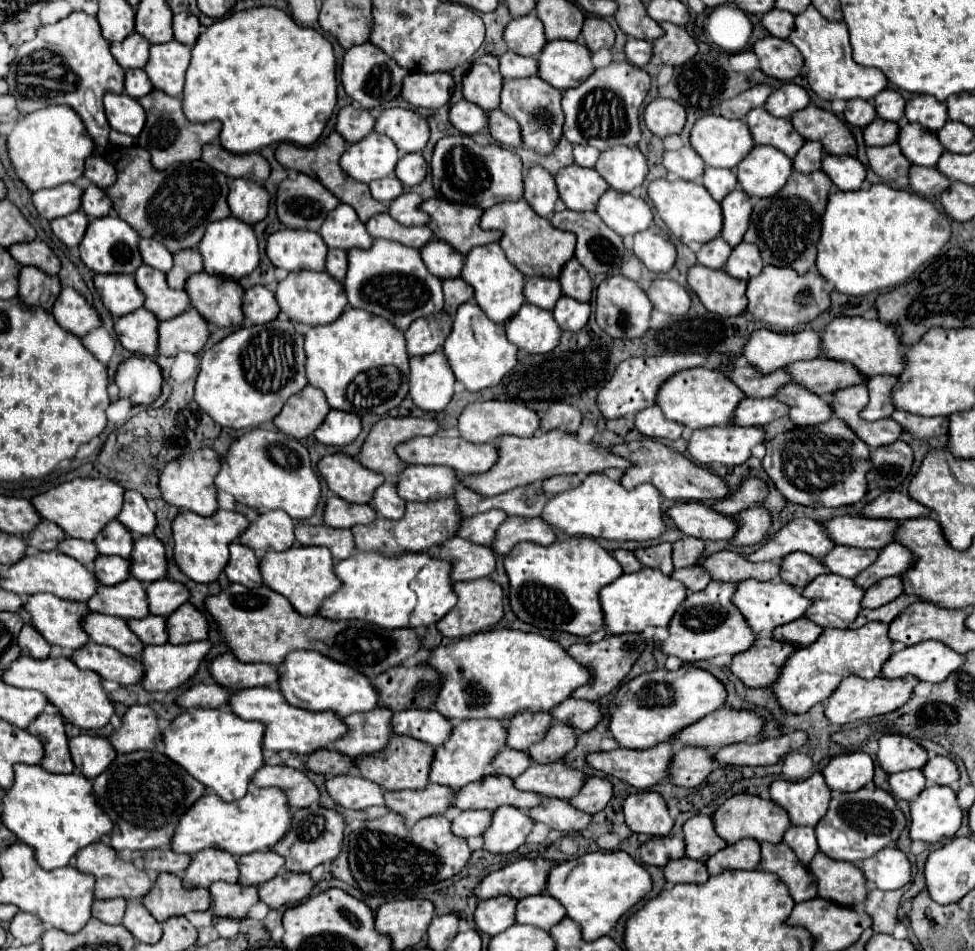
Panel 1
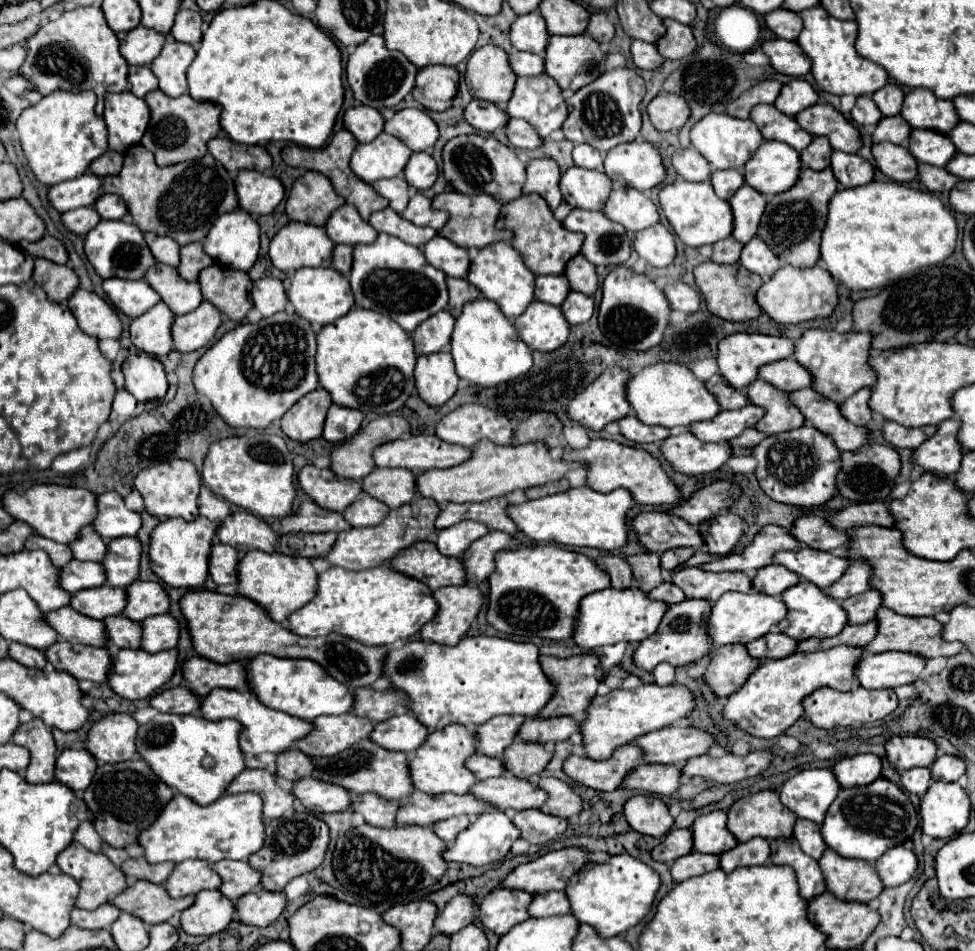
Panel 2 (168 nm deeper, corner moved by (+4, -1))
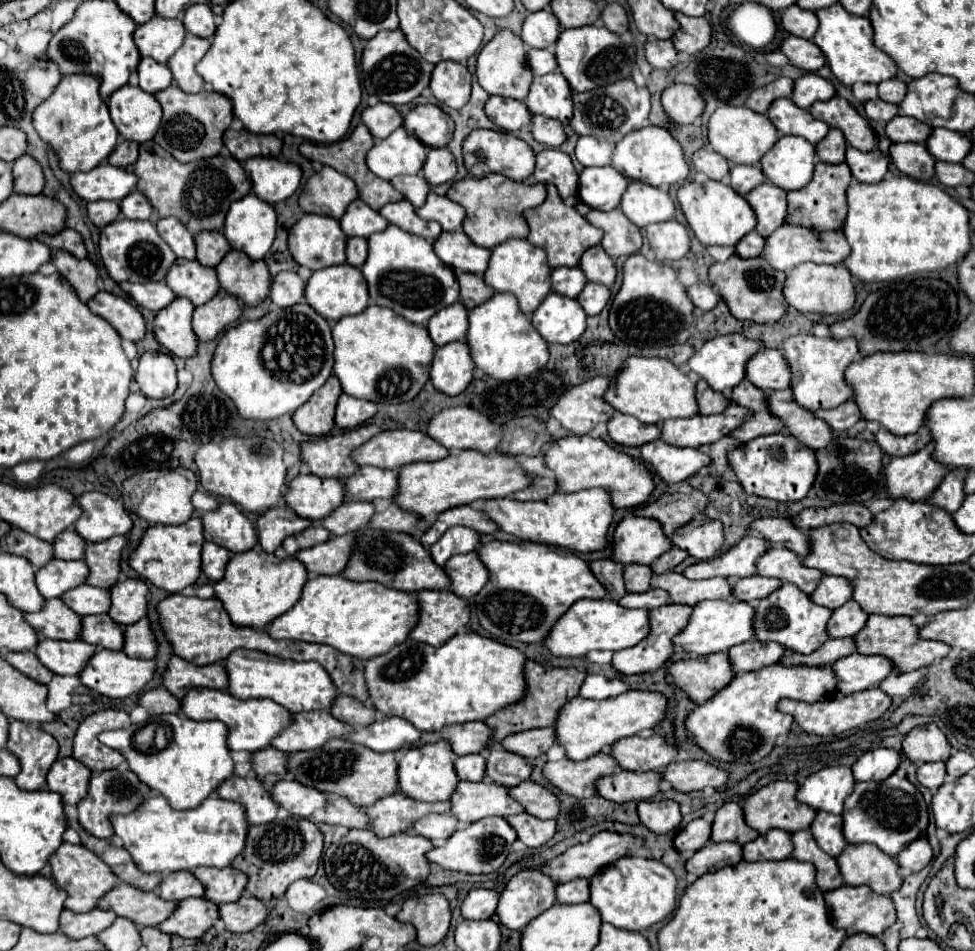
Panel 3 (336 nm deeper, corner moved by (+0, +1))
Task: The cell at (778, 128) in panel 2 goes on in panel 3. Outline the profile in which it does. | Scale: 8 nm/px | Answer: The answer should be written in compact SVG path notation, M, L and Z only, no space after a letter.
M778 98L772 102L768 116L774 126L778 126L780 134L802 136L812 144L818 144L830 130L830 126L822 120L816 120L808 114L808 110L798 108L790 98Z

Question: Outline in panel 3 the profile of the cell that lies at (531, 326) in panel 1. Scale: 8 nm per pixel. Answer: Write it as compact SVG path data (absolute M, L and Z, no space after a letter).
M550 292L532 314L532 324L546 342L570 344L586 330L586 312L578 300Z

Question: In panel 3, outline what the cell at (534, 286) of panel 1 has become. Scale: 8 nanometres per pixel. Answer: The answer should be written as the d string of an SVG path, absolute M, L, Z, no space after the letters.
M562 266L562 268L552 270L552 290L558 294L564 294L568 298L576 298L582 292L582 288L586 286L586 282L588 280L578 266L574 266L574 268Z

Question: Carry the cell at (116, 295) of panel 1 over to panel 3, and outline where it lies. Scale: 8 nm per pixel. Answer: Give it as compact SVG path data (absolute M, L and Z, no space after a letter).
M122 282L120 284L124 292L130 294L130 298L142 306L148 308L152 312L162 310L164 306L168 306L176 294L164 284L164 282L146 282L146 284L134 284L134 282Z

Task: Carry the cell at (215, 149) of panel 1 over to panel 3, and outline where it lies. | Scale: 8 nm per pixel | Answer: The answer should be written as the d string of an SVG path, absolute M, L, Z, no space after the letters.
M226 130L224 146L238 160L246 162L252 156L280 156L282 140L276 134L250 134L248 130Z

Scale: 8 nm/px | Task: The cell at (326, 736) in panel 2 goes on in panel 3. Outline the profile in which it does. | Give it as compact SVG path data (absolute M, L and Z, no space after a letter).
M326 710L292 714L290 726L286 726L276 738L272 738L272 748L292 754L298 750L314 750L332 738L342 738L354 728L336 720Z

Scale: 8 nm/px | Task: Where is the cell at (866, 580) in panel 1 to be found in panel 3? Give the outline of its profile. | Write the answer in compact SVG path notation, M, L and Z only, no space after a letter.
M824 576L818 588L810 594L812 602L830 610L840 608L846 600L850 600L850 584L844 584L844 578Z

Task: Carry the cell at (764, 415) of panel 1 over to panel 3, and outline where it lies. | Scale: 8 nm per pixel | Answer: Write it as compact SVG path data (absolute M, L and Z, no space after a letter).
M730 404L722 414L666 420L660 422L658 428L664 442L678 448L698 448L728 436L730 430L740 426L748 416L750 412L746 408Z

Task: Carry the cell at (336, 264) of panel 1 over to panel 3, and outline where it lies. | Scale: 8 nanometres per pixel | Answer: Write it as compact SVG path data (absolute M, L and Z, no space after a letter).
M348 238L346 244L346 256L348 256L348 264L362 268L362 264L366 262L368 256L368 240L366 238Z

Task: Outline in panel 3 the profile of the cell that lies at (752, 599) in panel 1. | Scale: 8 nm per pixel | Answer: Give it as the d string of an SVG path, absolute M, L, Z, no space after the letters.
M740 600L696 602L692 606L692 614L688 618L686 628L678 636L674 636L672 642L676 648L690 652L690 654L696 654L696 656L728 652L732 646L752 640L752 636L754 636L752 618L754 618L754 608L746 602L740 602Z

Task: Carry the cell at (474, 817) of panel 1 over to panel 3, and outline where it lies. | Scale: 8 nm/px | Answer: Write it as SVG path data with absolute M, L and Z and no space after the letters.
M428 814L414 824L414 834L432 840L435 847L444 846L446 838L458 828L458 820L450 814Z

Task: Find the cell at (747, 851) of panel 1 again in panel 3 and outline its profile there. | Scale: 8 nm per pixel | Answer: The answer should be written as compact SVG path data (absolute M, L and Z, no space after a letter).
M774 828L768 834L764 834L744 846L744 860L748 860L748 862L786 860L792 856L792 850L794 850L794 846L790 842L790 834L780 828Z

